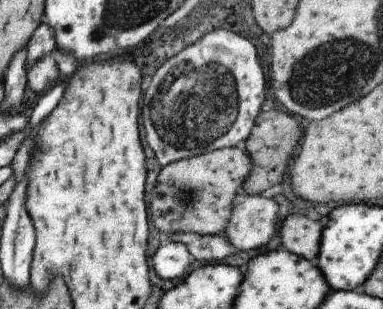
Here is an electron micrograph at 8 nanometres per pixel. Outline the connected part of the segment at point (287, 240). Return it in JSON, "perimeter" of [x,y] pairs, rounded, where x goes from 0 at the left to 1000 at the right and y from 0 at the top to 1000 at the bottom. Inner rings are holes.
{"perimeter":[[[755,689],[728,735],[731,790],[752,816],[825,851],[841,715],[807,715],[791,693]]]}

